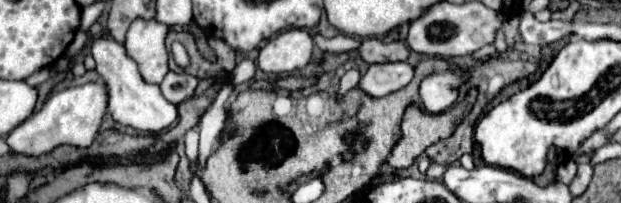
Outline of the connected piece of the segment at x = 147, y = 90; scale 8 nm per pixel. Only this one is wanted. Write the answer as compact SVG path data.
M93 38L93 42L91 42L91 56L93 56L95 64L97 64L97 72L103 76L103 80L107 84L107 90L111 94L109 112L111 112L115 122L119 122L123 126L131 124L137 130L157 134L163 128L171 126L171 122L177 120L177 108L163 98L159 86L147 84L141 78L135 60L131 60L127 56L123 44L115 42L115 40L107 40L107 38Z

